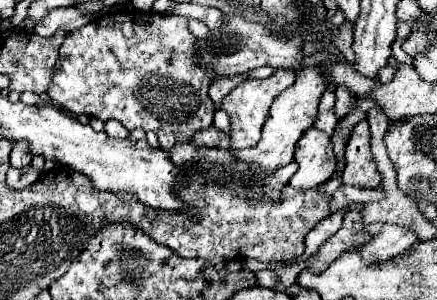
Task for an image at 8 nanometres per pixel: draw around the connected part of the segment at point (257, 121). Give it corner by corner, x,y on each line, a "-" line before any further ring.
277,69
271,77
267,79
245,79
243,83
239,83
239,87
235,87
223,101
221,101
221,109
225,109
229,113
231,120
232,134
230,137
230,147
234,150
245,149
255,146
259,137
261,137
261,127
267,119
269,107
273,103
273,99
285,91
287,87
291,87
295,83
295,71
285,71
285,69

